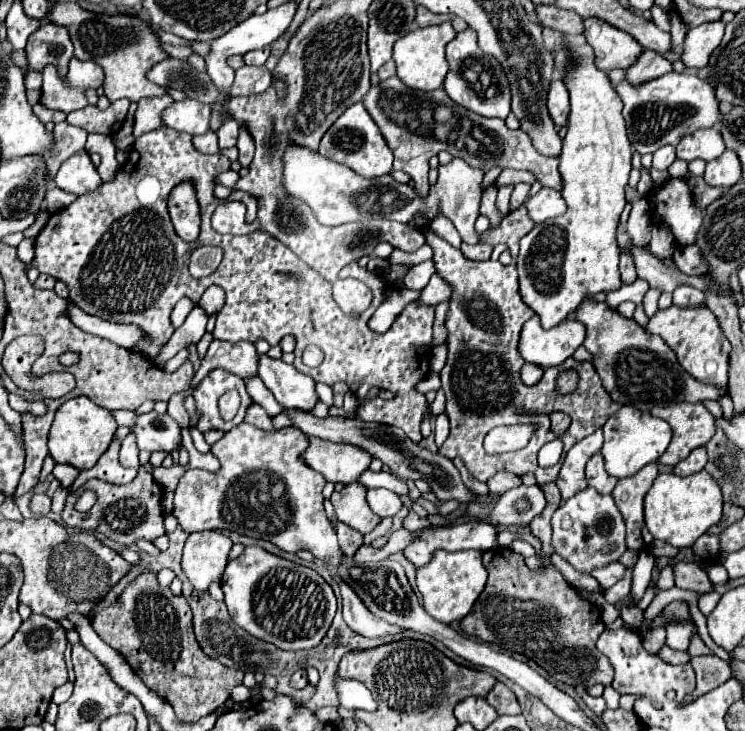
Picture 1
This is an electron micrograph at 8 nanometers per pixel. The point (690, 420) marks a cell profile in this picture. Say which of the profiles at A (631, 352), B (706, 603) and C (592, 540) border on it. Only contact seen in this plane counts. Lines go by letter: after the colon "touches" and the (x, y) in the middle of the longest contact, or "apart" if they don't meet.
A: touches (674, 404)
B: apart
C: apart

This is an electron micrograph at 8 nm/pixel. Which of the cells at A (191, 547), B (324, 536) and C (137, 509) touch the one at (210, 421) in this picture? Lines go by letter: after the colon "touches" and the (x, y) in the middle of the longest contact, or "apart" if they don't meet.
A: apart
B: touches (234, 427)
C: apart

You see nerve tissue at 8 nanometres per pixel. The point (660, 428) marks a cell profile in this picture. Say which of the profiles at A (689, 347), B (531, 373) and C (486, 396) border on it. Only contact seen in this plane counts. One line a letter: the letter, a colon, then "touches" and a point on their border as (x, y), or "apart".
A: apart
B: apart
C: touches (610, 416)

